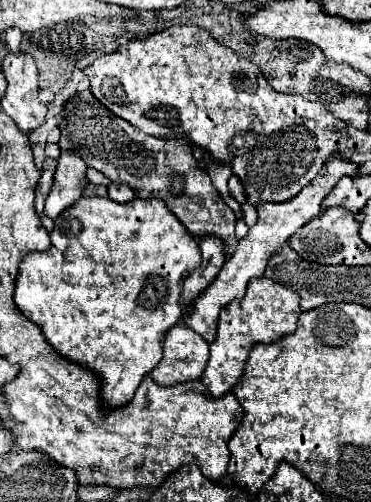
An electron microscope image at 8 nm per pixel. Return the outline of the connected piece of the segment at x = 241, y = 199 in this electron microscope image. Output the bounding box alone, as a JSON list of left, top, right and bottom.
[229,174,247,204]

